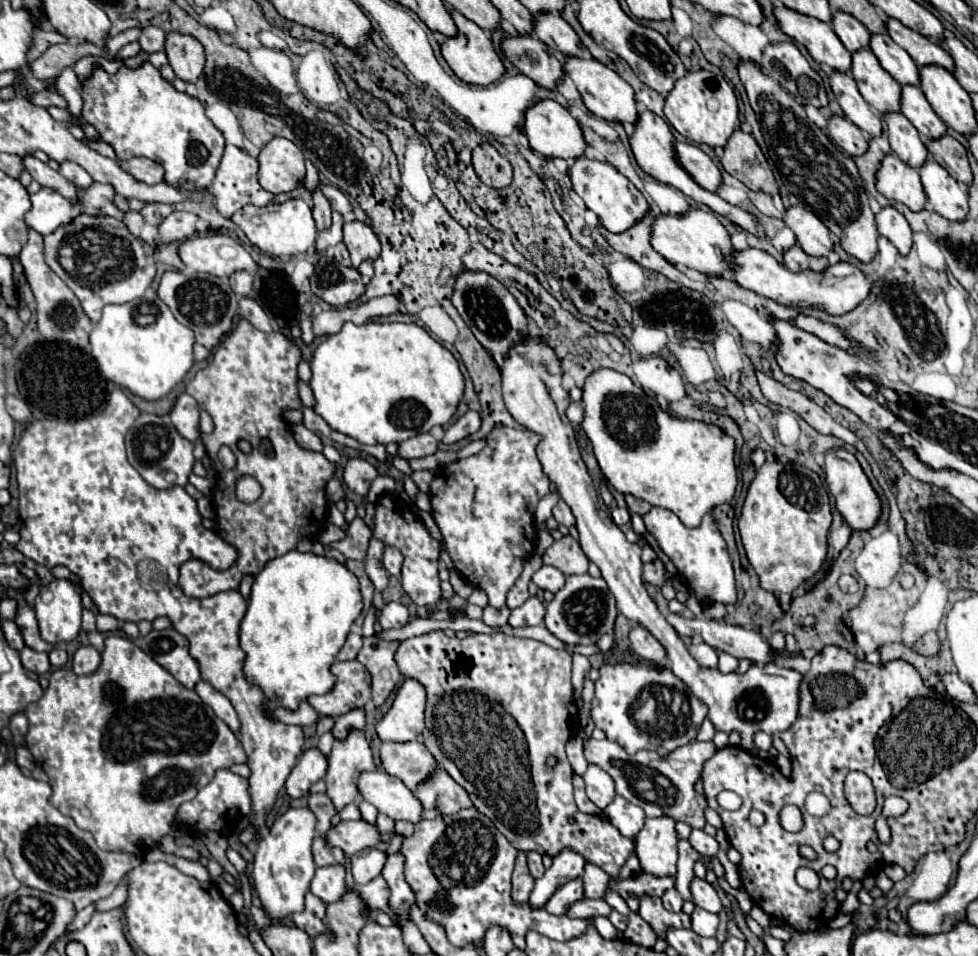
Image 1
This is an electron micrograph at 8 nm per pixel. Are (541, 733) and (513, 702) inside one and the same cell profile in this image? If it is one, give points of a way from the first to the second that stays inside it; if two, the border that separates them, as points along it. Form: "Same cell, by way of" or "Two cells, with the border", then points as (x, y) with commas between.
Same cell, by way of (530, 716)

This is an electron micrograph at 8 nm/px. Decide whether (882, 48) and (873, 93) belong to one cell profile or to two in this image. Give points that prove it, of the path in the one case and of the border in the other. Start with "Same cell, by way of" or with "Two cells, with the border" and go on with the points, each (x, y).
Two cells, with the border (870, 49), (879, 59), (881, 66), (902, 87)

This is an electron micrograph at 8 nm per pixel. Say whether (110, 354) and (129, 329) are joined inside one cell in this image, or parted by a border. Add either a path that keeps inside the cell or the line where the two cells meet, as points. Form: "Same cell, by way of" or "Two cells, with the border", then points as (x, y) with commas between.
Same cell, by way of (120, 342)

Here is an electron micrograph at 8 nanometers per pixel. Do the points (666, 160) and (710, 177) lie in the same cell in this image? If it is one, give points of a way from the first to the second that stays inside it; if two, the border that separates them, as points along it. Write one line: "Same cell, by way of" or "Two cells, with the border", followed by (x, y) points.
Two cells, with the border (676, 141), (674, 141), (674, 145), (679, 164), (691, 174), (699, 186), (709, 190), (709, 192), (717, 193)

